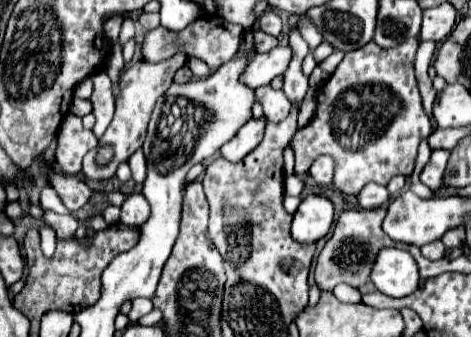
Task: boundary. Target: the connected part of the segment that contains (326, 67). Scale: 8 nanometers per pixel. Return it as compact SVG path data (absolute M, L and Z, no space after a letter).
M333 51L319 67L321 67L327 75L331 75L331 73L337 69L337 65L341 63L341 59L343 59L343 53L341 53L341 51Z

